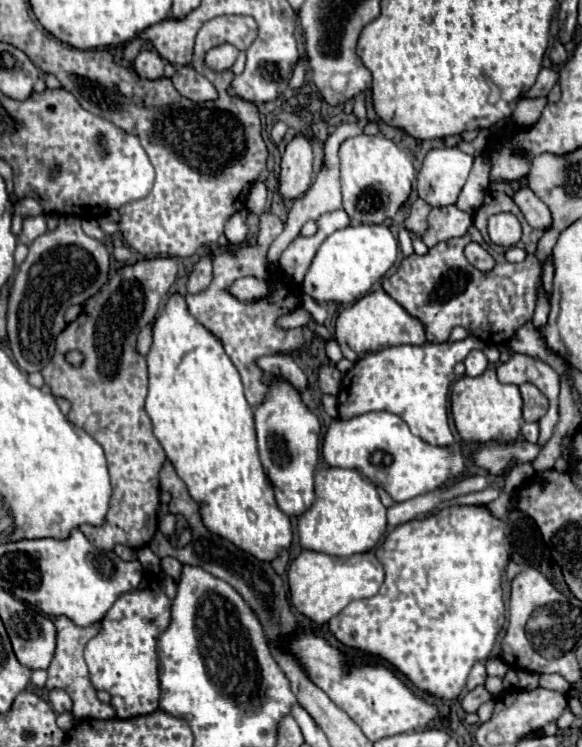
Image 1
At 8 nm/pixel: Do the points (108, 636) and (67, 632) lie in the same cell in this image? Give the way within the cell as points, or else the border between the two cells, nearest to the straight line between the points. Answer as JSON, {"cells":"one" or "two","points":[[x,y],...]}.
{"cells":"two","points":[[85,670],[83,661],[83,651],[86,647],[86,644],[100,631],[100,624]]}

